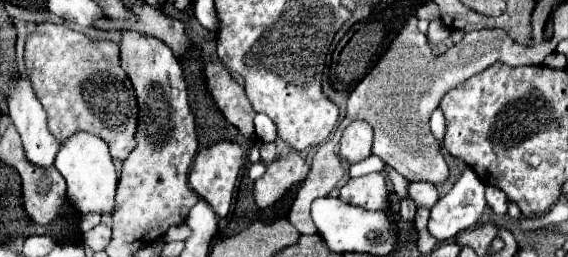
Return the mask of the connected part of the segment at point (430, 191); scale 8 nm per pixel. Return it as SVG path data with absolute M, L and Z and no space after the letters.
M410 183L408 191L410 191L410 197L416 203L416 207L432 209L438 201L438 191L432 183Z

